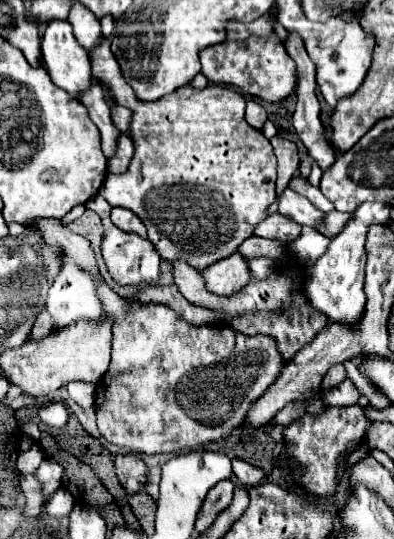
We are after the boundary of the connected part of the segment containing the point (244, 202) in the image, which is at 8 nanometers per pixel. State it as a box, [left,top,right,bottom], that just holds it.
[90,36,276,270]

